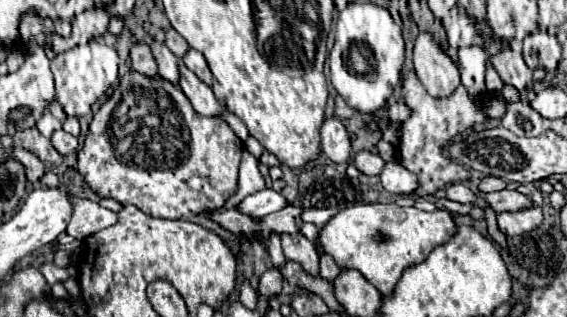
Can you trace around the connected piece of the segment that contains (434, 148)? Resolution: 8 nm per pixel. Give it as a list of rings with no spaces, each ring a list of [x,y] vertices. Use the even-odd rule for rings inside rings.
[[[408,72],[402,82],[400,90],[400,102],[404,102],[410,108],[410,116],[400,126],[400,138],[398,138],[398,162],[418,176],[418,188],[412,192],[414,196],[428,198],[436,194],[438,190],[456,184],[456,182],[468,182],[470,172],[462,164],[450,160],[446,156],[446,148],[452,144],[452,140],[462,134],[466,128],[486,124],[490,118],[482,110],[484,98],[474,98],[470,92],[460,84],[454,94],[448,98],[432,98],[414,72]]]

